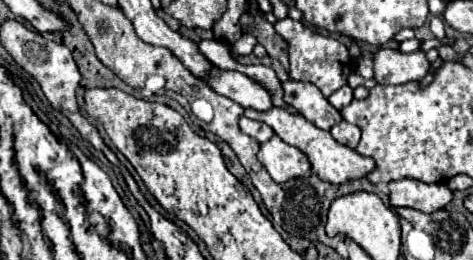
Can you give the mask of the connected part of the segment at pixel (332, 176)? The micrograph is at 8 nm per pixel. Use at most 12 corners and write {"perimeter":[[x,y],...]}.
{"perimeter":[[282,108],[248,118],[266,122],[308,156],[326,182],[364,180],[372,158],[338,144],[330,132]]}

